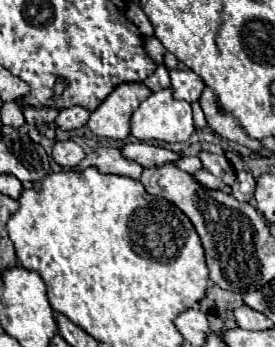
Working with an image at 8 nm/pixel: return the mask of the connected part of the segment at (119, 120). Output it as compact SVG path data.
M144 83L118 85L104 103L90 113L88 127L94 135L110 139L126 139L130 135L130 115L138 109L140 101L152 91Z

